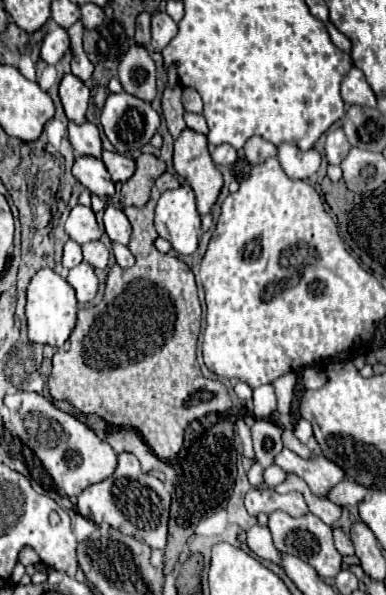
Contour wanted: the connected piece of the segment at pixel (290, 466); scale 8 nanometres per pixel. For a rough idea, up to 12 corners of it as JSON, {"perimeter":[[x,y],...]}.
{"perimeter":[[289,448],[275,464],[301,476],[315,496],[345,478],[325,456],[303,460]]}

